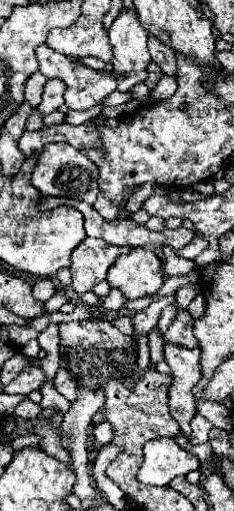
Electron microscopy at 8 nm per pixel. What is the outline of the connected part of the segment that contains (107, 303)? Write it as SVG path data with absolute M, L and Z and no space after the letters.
M113 287L113 289L109 291L109 295L101 301L99 309L105 309L105 311L119 311L127 301L129 301L129 299L123 295L123 291Z

